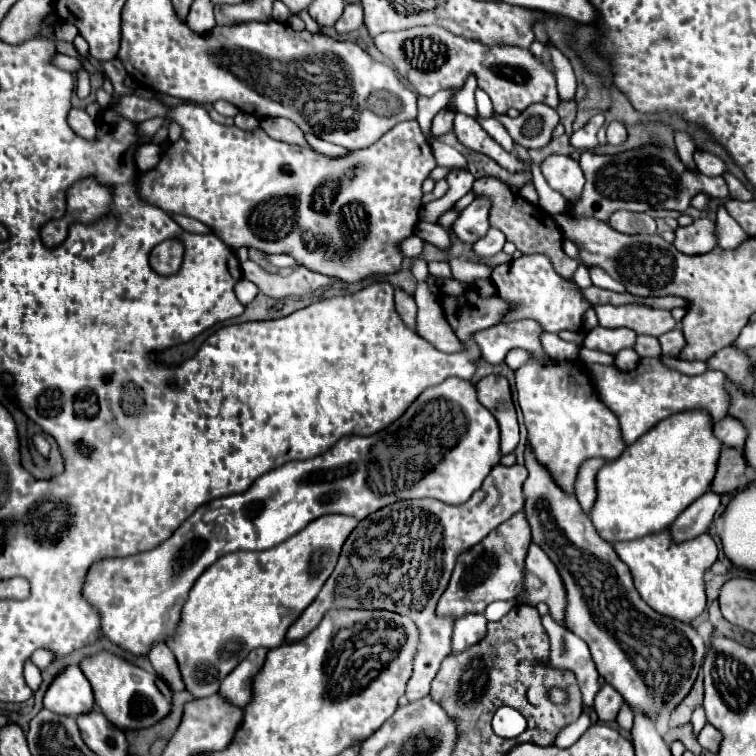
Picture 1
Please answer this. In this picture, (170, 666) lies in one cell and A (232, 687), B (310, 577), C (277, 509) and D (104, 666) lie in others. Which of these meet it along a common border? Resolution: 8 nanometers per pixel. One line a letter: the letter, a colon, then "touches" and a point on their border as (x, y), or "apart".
A: apart
B: touches (177, 663)
C: touches (153, 646)
D: touches (164, 681)

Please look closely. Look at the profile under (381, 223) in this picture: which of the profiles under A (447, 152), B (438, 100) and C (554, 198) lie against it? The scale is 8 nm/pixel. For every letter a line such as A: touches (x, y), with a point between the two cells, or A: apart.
A: touches (432, 154)
B: touches (422, 131)
C: apart

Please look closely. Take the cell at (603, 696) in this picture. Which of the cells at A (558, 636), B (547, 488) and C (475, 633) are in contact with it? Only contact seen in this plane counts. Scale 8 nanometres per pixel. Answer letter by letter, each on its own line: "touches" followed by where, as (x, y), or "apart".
A: touches (595, 696)
B: touches (616, 690)
C: apart

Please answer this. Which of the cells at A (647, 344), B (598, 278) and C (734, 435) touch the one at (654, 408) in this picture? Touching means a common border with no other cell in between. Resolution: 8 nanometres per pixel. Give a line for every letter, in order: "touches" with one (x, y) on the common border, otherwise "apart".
A: touches (649, 357)
B: apart
C: touches (722, 416)

